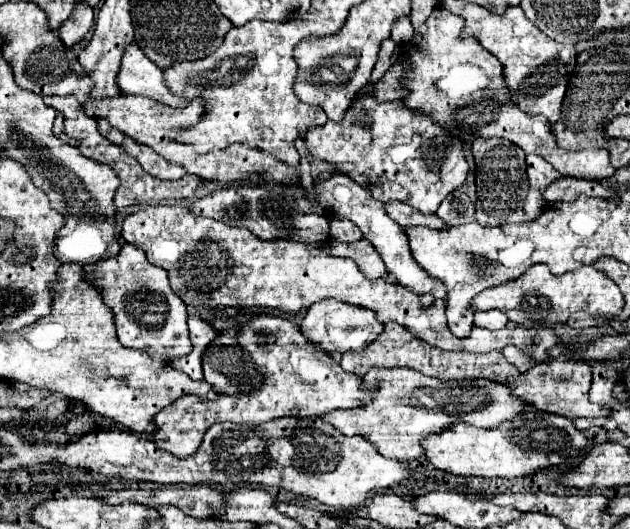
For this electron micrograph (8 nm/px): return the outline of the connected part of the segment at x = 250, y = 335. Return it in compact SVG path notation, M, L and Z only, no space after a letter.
M256 316L254 320L244 322L238 342L254 358L258 372L264 378L262 386L250 396L230 398L226 394L218 394L214 402L202 402L200 398L178 398L178 402L166 406L166 410L162 410L162 414L156 418L158 434L154 436L154 442L158 448L168 450L178 458L186 458L198 450L206 430L216 422L260 426L286 414L302 414L302 418L324 416L336 408L366 406L380 390L380 386L366 390L360 376L344 372L342 366L332 360L332 356L314 348L306 338L302 338L300 328L284 318Z

